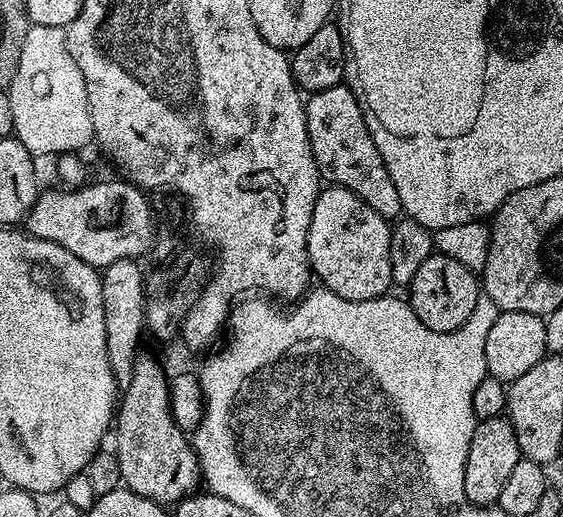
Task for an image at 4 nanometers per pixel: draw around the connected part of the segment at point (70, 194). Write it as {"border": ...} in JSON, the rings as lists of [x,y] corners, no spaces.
{"border":[[[120,180],[58,187],[46,193],[44,190],[29,209],[28,232],[71,251],[71,255],[83,259],[83,263],[98,271],[111,263],[119,263],[119,259],[144,258],[149,252],[154,230],[150,198],[138,186]]]}

